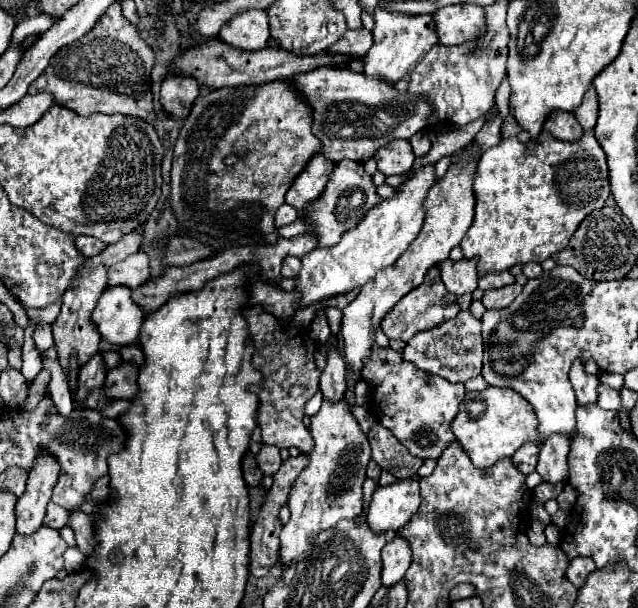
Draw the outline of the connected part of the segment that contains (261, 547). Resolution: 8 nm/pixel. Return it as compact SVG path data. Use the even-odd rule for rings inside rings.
M299 455L299 457L289 457L287 461L283 461L281 469L273 475L273 487L269 491L269 499L265 501L255 525L253 525L253 533L251 533L251 565L249 571L255 577L263 577L269 573L269 569L279 561L279 529L281 529L281 521L279 521L279 509L285 505L287 501L287 489L291 487L291 481L295 481L295 477L299 475L299 471L303 469L303 465L307 465L307 457Z

